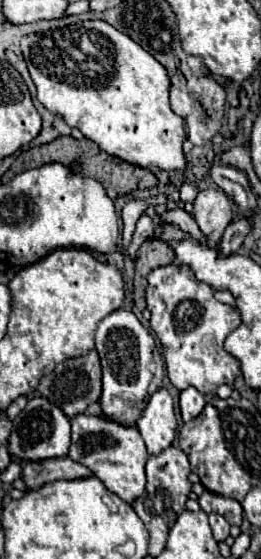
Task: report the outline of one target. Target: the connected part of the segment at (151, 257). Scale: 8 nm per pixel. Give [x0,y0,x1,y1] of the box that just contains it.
[133,240,175,310]

